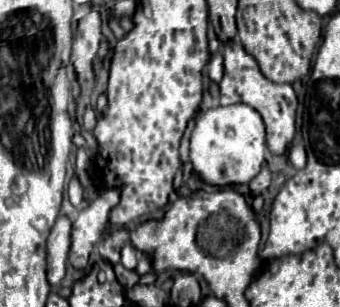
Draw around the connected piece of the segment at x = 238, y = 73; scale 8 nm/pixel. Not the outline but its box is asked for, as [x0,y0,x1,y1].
[220,38,296,154]

